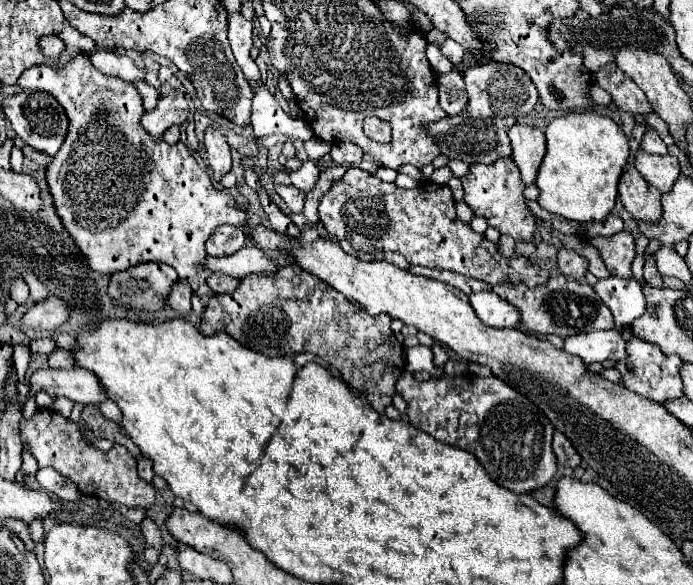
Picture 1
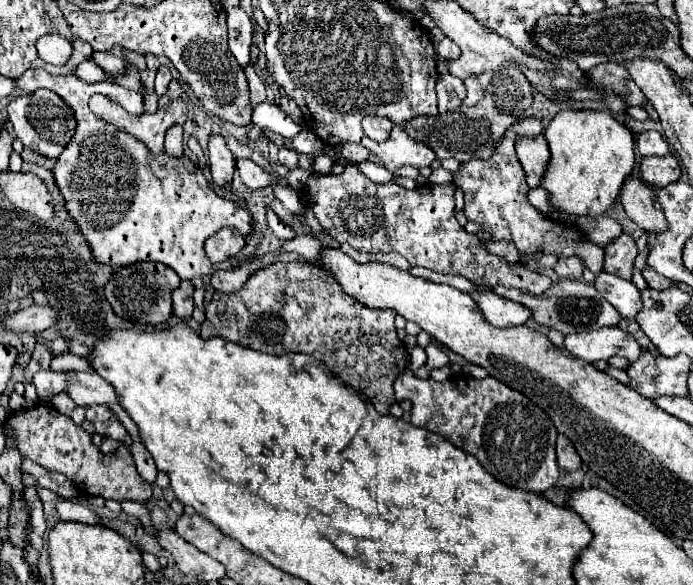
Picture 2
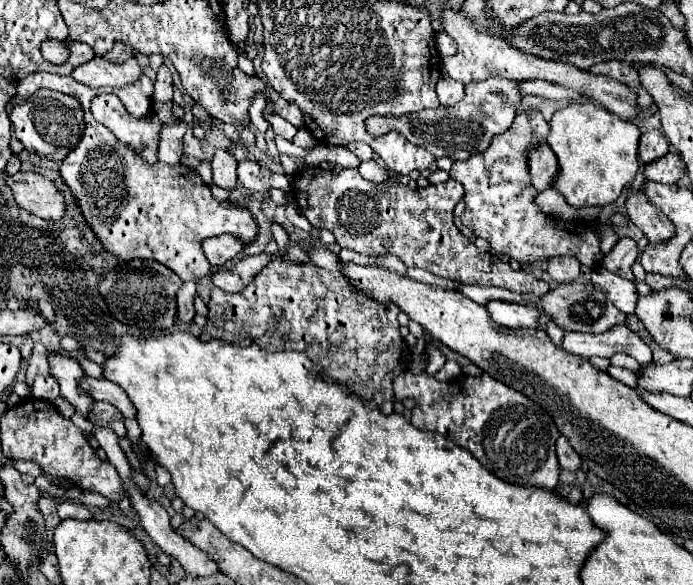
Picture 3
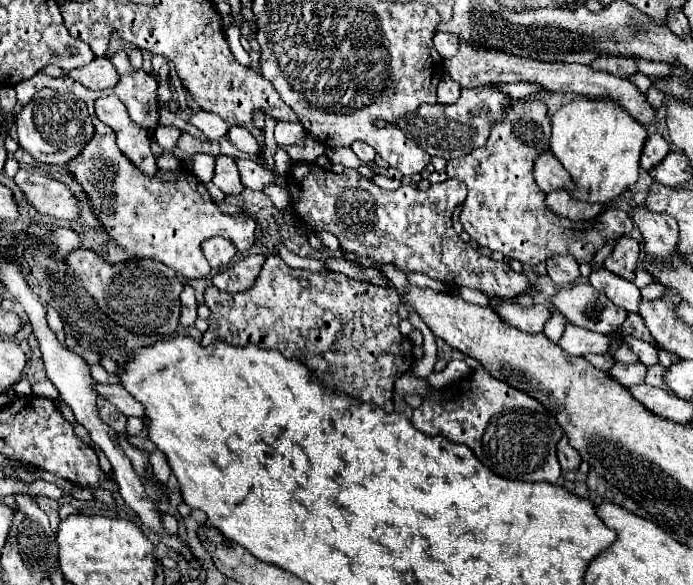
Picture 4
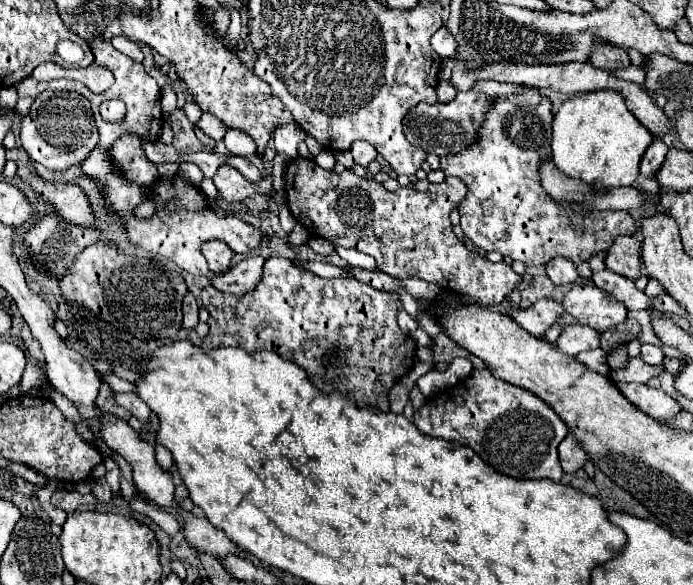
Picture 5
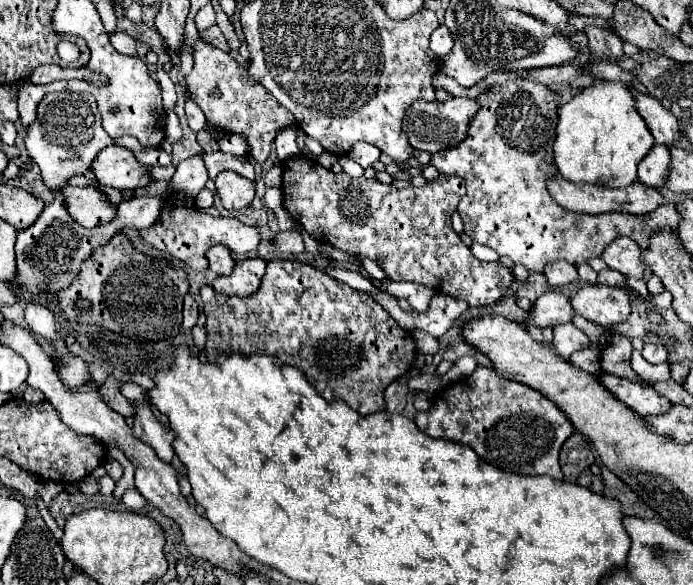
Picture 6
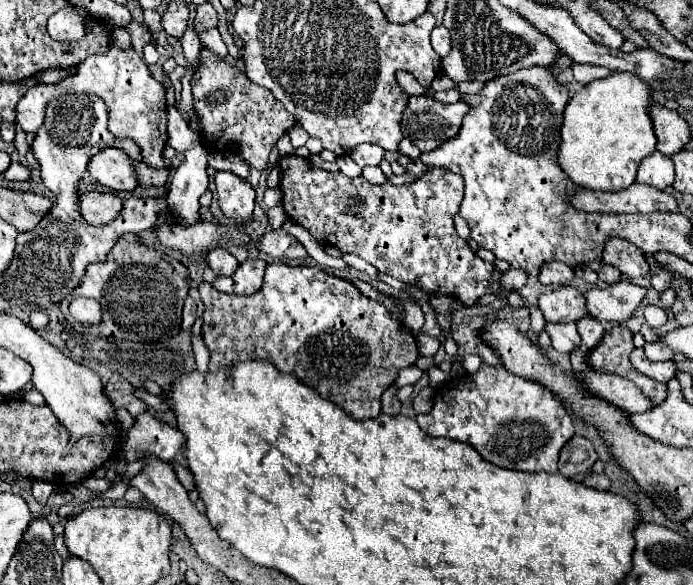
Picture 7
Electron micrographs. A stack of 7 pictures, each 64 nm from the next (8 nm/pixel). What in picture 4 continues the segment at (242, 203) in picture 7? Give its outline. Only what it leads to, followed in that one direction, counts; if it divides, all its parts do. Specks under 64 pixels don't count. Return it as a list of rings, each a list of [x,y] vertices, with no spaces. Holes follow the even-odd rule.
[[[218,156],[216,158],[216,172],[212,182],[226,194],[226,196],[238,196],[246,186],[240,180],[238,168],[234,164],[234,158],[230,156]],[[270,185],[263,191],[271,199],[274,206],[279,210],[284,211],[290,207],[290,192],[287,187]]]

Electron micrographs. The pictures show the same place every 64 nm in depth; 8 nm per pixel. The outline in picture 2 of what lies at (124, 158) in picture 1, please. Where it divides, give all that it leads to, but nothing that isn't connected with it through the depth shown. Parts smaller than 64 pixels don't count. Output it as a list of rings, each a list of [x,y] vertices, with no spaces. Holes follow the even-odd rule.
[[[34,68],[24,72],[24,76],[16,80],[16,86],[26,94],[36,92],[38,88],[48,88],[56,92],[58,96],[62,96],[68,102],[68,106],[72,106],[76,112],[76,120],[78,120],[76,136],[58,158],[58,164],[54,168],[54,178],[62,196],[66,198],[68,214],[80,226],[84,238],[88,240],[92,248],[96,262],[110,264],[110,266],[128,266],[134,262],[152,260],[152,262],[162,262],[170,266],[182,280],[196,280],[212,272],[213,265],[204,254],[204,240],[208,236],[216,234],[222,228],[236,228],[244,238],[252,232],[252,216],[248,214],[248,210],[242,210],[236,206],[236,202],[218,196],[212,190],[204,172],[192,160],[188,160],[186,156],[172,158],[166,154],[150,156],[148,148],[142,142],[134,140],[128,134],[122,134],[120,130],[116,130],[114,126],[106,122],[100,122],[88,108],[88,98],[92,94],[106,94],[112,100],[116,100],[126,112],[140,116],[144,112],[144,94],[140,90],[126,90],[126,88],[106,84],[106,82],[84,84],[74,74],[52,76],[46,70],[34,70]]]

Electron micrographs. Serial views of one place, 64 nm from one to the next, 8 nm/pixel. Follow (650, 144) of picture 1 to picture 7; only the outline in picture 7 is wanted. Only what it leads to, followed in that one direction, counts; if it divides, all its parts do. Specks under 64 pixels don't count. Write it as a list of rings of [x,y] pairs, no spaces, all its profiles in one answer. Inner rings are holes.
[[[654,152],[652,156],[644,158],[640,168],[638,168],[636,182],[654,186],[658,190],[670,188],[672,182],[674,182],[674,164],[672,164],[672,160],[664,154],[660,154],[660,152]]]

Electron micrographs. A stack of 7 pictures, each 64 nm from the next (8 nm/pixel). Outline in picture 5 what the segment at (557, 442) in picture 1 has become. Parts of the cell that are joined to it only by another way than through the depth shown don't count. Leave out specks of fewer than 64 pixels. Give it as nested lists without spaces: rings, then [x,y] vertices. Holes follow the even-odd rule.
[[[568,434],[562,444],[558,446],[558,454],[560,454],[560,464],[562,470],[566,474],[574,474],[580,468],[584,468],[584,464],[588,462],[588,454],[580,448],[580,442],[576,442],[576,436]]]

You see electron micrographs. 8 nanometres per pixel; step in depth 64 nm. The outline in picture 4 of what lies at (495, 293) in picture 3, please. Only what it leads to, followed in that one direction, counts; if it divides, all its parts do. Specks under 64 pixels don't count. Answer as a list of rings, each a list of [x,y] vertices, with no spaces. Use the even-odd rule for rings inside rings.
[[[460,288],[458,296],[462,296],[462,300],[470,302],[470,304],[478,304],[478,306],[488,306],[490,298],[484,296],[484,292],[480,290],[470,290],[470,288]]]

